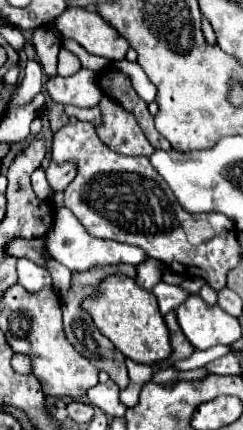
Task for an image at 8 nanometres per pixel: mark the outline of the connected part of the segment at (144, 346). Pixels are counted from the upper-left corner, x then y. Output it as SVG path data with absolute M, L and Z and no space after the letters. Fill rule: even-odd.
M109 277L101 287L97 287L97 295L85 301L85 311L91 313L97 329L111 339L111 343L135 363L155 365L171 357L169 331L163 321L163 315L157 311L157 299L153 293L141 289L135 279L129 277Z

